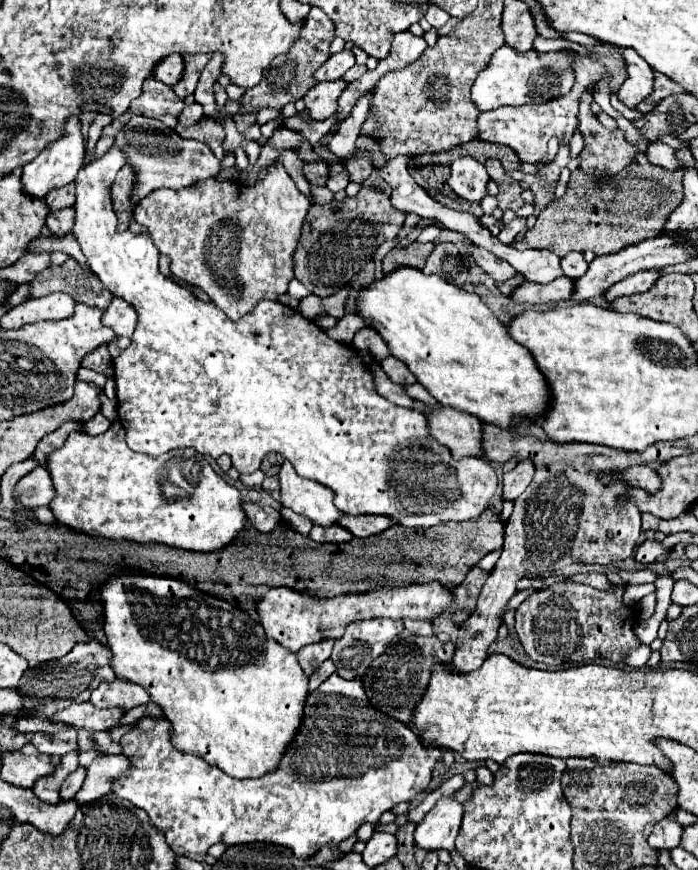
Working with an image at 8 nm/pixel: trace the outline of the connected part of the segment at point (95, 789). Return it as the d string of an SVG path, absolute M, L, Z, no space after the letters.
M106 755L100 761L94 761L88 767L86 781L74 799L80 805L84 805L84 803L90 803L90 801L96 801L96 799L108 795L112 791L114 779L120 777L122 773L126 773L130 767L132 767L132 763L126 755Z

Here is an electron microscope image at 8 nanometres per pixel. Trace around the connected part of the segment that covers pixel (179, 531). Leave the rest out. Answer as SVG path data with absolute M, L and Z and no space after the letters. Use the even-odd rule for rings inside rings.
M114 421L106 433L96 437L82 431L72 431L64 447L50 453L48 469L56 489L56 497L50 503L56 521L88 535L128 539L138 543L154 541L188 551L220 551L246 529L248 517L242 507L240 491L228 485L222 477L218 477L202 453L194 449L174 449L160 457L134 453L126 445L124 431L118 421ZM170 463L176 463L176 471L180 473L180 491L172 499L164 495L164 475L168 475Z

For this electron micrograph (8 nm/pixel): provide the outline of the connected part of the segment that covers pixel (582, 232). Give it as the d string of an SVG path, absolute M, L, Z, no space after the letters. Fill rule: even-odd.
M644 153L614 177L610 187L594 191L590 179L582 171L570 175L570 185L560 199L552 199L548 207L538 215L534 229L530 229L520 243L512 243L516 249L550 249L564 257L568 251L594 251L596 255L616 253L628 245L644 239L652 239L662 233L662 223L670 217L678 203L682 203L682 169L668 171L664 167L652 165Z

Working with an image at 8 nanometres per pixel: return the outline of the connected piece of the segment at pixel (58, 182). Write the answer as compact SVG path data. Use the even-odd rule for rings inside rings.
M70 115L70 119L66 119L66 123L64 123L64 133L56 141L48 143L48 147L44 147L30 163L24 165L22 183L24 183L24 191L28 195L46 197L52 187L62 187L62 185L68 185L70 181L74 181L74 175L78 175L80 167L84 165L84 153L86 153L86 143L84 143L80 127L82 127L80 117Z

